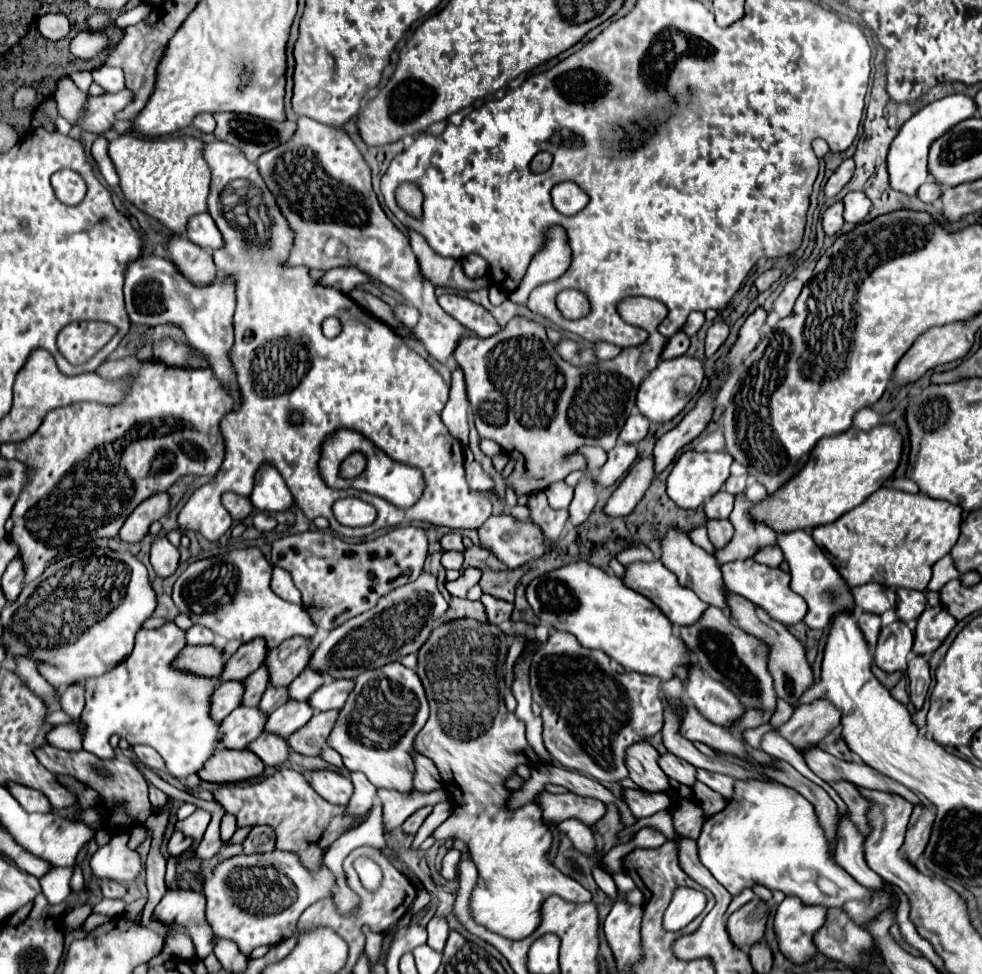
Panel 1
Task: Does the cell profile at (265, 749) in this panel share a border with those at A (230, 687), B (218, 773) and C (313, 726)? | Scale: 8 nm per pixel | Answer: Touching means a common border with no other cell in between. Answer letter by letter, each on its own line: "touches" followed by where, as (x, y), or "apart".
A: apart
B: touches (257, 756)
C: touches (288, 744)

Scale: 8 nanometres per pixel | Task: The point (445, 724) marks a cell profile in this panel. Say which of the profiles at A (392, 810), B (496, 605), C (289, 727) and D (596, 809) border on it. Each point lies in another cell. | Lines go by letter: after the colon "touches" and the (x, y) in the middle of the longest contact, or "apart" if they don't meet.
A: touches (446, 792)
B: touches (496, 624)
C: apart
D: touches (541, 815)

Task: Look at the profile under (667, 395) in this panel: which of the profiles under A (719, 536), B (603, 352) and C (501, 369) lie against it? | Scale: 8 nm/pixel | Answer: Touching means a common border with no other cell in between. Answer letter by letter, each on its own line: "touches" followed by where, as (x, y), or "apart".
A: apart
B: apart
C: touches (640, 383)

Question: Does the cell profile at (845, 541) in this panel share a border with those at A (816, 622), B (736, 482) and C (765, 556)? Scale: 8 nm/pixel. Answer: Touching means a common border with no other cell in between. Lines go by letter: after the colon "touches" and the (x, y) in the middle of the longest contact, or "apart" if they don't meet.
A: touches (828, 560)
B: apart
C: apart

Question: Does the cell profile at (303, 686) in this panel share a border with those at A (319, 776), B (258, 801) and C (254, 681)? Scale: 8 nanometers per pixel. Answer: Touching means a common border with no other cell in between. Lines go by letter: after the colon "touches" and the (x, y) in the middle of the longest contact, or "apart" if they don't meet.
A: apart
B: apart
C: apart

